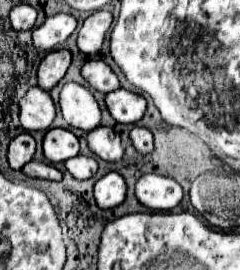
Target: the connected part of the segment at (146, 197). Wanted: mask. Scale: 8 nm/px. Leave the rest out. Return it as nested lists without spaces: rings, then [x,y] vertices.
[[[148,173],[138,179],[136,197],[152,211],[170,211],[182,201],[182,187],[170,177]]]

